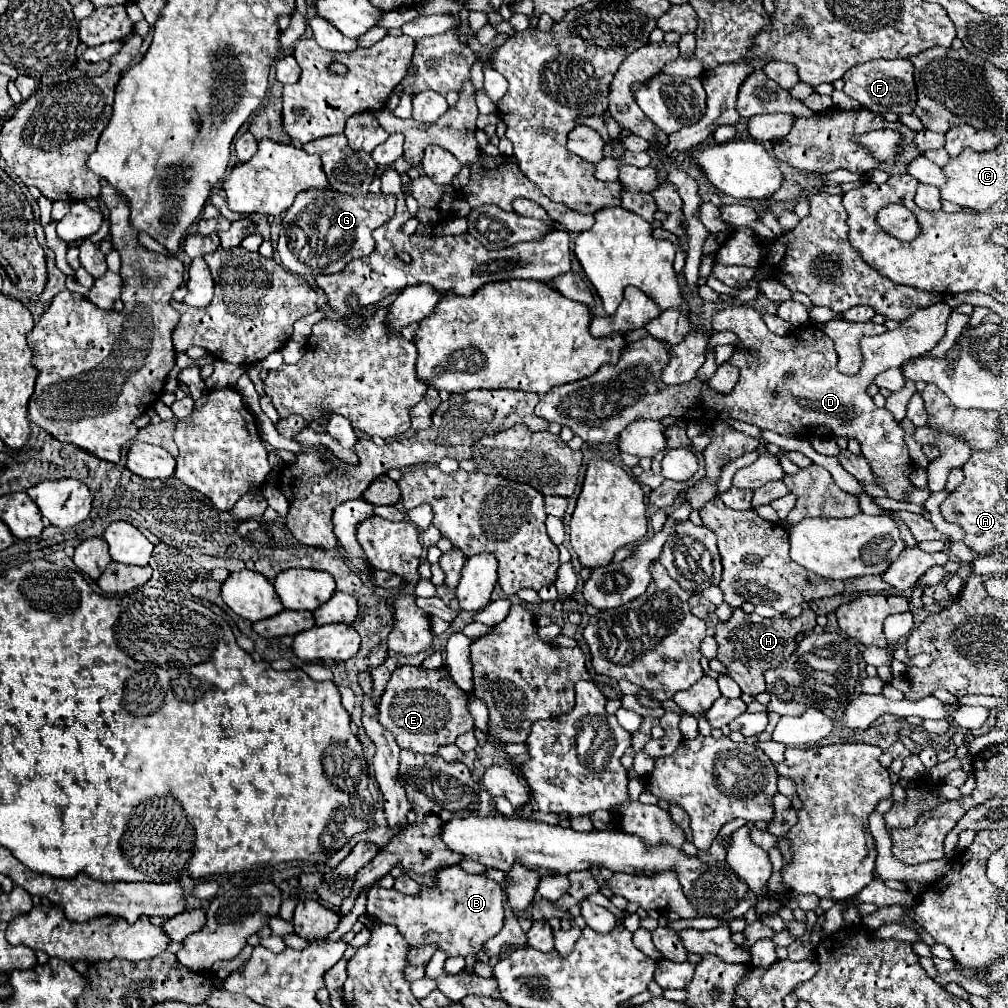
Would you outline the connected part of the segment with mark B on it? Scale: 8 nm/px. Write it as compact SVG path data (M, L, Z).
M460 865L444 867L436 873L436 885L422 885L418 895L402 895L402 891L372 885L368 891L366 911L384 923L398 927L400 935L412 947L436 945L448 957L478 953L482 945L502 929L504 891L502 885L486 875L470 875Z

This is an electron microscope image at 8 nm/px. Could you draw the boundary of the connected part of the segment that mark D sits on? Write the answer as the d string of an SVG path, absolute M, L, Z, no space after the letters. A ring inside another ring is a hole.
M730 303L724 309L720 309L714 319L712 319L712 329L714 331L732 331L738 337L738 343L734 345L736 353L728 359L730 365L736 365L740 369L740 379L736 383L736 387L730 393L718 393L708 385L708 379L692 379L686 385L666 385L662 383L662 367L666 367L668 363L668 355L672 355L672 347L666 342L659 341L646 335L644 339L630 343L620 361L616 365L602 365L594 375L582 379L582 381L574 381L574 383L566 383L566 385L558 385L554 387L550 393L546 393L540 403L536 405L536 415L546 419L546 421L554 421L560 425L566 425L572 429L574 435L582 437L588 443L612 443L618 439L618 435L628 427L628 423L636 421L636 419L662 419L662 417L680 417L686 421L696 421L702 425L702 433L710 437L708 447L702 451L704 461L706 461L706 475L696 481L692 487L684 489L680 493L680 499L690 503L690 507L694 511L700 511L708 501L716 499L718 493L718 475L720 469L726 461L736 459L748 451L754 451L758 447L758 441L754 437L748 437L740 431L720 431L724 427L730 427L730 421L744 421L750 425L756 425L760 431L774 431L780 435L798 435L798 433L810 433L810 435L848 435L858 439L862 453L870 459L870 467L876 475L876 483L878 487L888 491L888 497L892 499L904 499L906 491L912 487L910 483L910 469L906 467L906 463L910 461L908 455L908 447L904 441L904 429L898 427L898 423L894 421L892 413L886 409L878 409L870 395L866 393L866 387L870 383L874 383L876 375L894 369L894 367L902 367L902 363L906 363L908 359L914 357L922 357L926 355L944 335L946 331L946 321L950 315L950 305L948 303L934 303L928 309L918 309L910 319L902 321L898 329L894 331L886 331L882 335L864 336L860 339L860 349L863 356L863 365L858 375L842 375L836 369L836 351L834 351L834 341L818 327L818 325L800 325L794 327L788 335L778 337L772 331L768 331L768 327L764 325L762 317L758 311L754 311L748 305L740 305L740 303Z

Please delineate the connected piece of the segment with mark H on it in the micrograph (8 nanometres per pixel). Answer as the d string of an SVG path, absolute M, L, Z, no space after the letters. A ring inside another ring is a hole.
M738 609L728 621L720 621L714 629L714 637L718 641L716 659L728 667L726 675L740 685L742 693L756 697L758 693L766 691L766 681L764 681L766 667L782 665L782 661L786 661L798 649L796 635L802 631L812 631L814 627L816 627L816 613L812 609L802 611L802 615L796 619L784 619L784 617L764 619L756 613L748 615L742 609Z

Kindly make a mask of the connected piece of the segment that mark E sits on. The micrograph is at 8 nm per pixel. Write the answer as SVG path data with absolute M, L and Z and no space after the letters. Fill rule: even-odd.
M398 667L380 697L380 723L392 731L400 749L414 753L436 753L438 747L450 745L458 735L472 731L474 723L466 709L466 695L452 681L444 679L440 669L426 671L422 667Z

